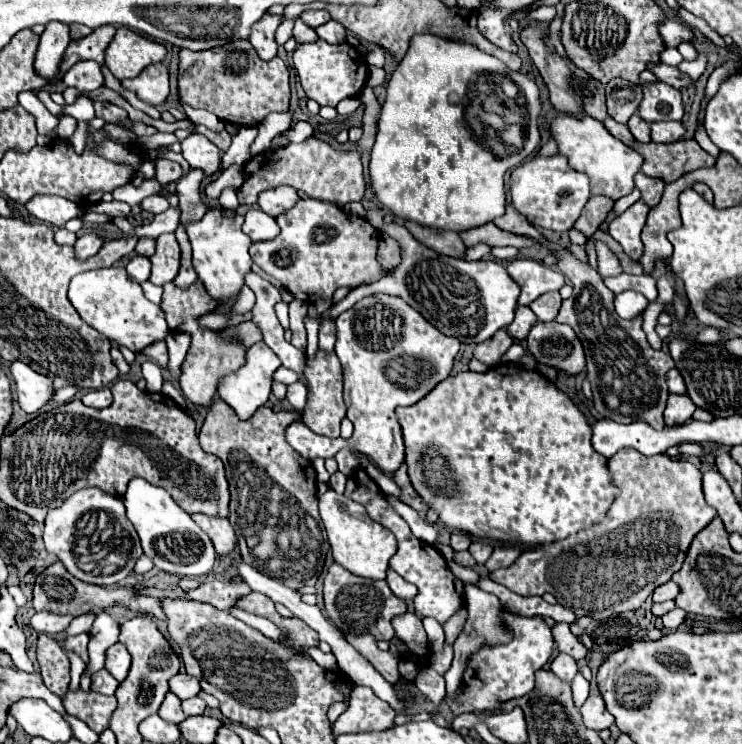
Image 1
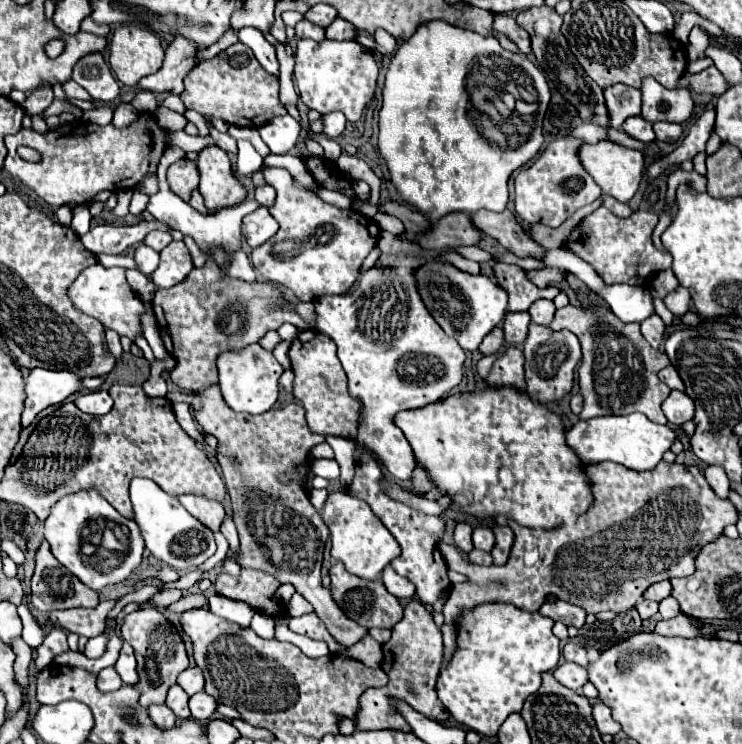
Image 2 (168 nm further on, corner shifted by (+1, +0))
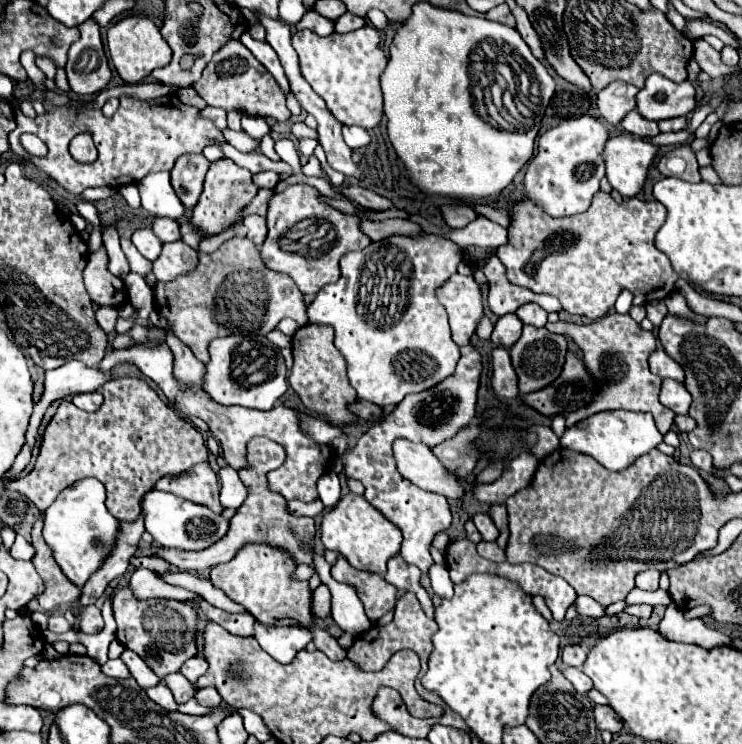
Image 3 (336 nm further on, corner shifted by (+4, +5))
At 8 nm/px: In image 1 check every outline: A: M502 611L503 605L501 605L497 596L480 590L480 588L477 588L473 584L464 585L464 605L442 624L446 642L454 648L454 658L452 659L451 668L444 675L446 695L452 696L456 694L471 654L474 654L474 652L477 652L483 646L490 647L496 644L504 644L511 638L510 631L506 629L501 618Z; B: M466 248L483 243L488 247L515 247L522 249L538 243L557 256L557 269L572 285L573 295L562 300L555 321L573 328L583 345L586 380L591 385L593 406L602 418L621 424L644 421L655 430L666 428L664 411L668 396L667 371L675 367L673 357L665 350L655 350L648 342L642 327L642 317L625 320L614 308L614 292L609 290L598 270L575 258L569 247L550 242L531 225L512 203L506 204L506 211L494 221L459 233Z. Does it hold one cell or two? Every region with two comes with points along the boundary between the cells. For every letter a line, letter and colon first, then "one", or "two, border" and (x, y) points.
A: two, border (465, 604), (467, 617), (462, 630), (454, 639), (452, 645)
B: two, border (492, 223), (510, 233), (530, 237), (536, 242)

